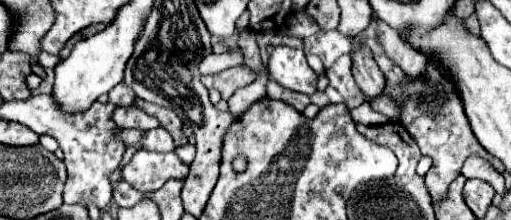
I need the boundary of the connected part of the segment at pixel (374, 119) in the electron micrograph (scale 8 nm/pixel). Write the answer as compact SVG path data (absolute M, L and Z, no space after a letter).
M367 102L351 109L350 115L356 124L377 126L389 122L386 116L374 111Z

